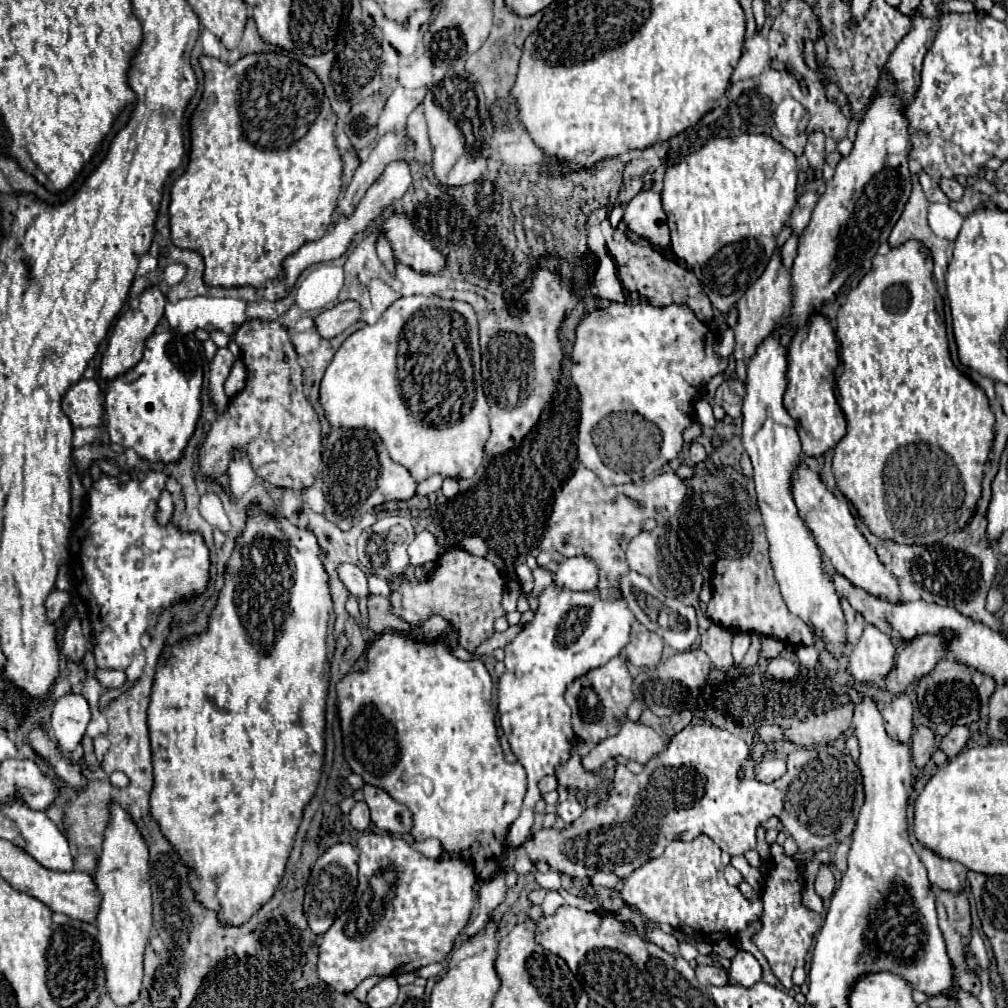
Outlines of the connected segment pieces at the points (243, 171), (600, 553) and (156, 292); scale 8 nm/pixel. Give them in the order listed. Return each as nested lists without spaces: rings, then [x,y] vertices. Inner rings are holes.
[[[254,53],[238,59],[234,65],[226,65],[214,57],[200,57],[200,67],[204,71],[204,93],[192,115],[190,123],[190,161],[182,177],[178,177],[172,185],[170,193],[170,237],[172,243],[180,249],[198,251],[204,257],[204,283],[208,287],[264,287],[268,281],[276,279],[282,273],[282,263],[286,257],[294,255],[304,243],[318,241],[326,229],[332,225],[332,213],[336,209],[338,193],[342,187],[342,161],[340,151],[334,141],[334,121],[336,115],[328,105],[328,97],[324,97],[324,87],[320,79],[300,63],[290,61],[284,53]]]
[[[578,467],[552,503],[548,533],[554,549],[562,557],[588,557],[596,563],[600,575],[596,593],[604,601],[614,601],[620,597],[620,579],[628,573],[624,553],[630,539],[642,531],[646,519],[658,521],[672,517],[678,511],[684,495],[684,481],[670,471],[660,473],[642,485],[604,485],[590,469]]]
[[[152,285],[140,293],[140,303],[136,309],[128,309],[118,317],[112,335],[108,339],[108,347],[100,367],[100,375],[104,379],[118,377],[120,373],[124,373],[124,369],[132,369],[132,365],[140,361],[140,353],[144,351],[144,341],[156,331],[160,319],[164,317],[164,305],[166,305],[166,295],[158,289],[158,285]]]

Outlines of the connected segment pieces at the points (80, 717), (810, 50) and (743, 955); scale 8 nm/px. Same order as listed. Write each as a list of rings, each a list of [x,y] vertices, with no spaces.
[[[68,693],[60,697],[52,711],[52,733],[62,747],[62,751],[72,753],[86,733],[90,721],[90,705],[78,693]]]
[[[806,41],[804,43],[804,51],[802,51],[802,57],[806,61],[806,65],[812,69],[812,71],[818,71],[820,69],[820,63],[816,61],[816,51],[814,51],[814,41]]]
[[[738,951],[736,957],[732,959],[728,975],[730,975],[730,981],[748,987],[748,985],[754,985],[754,983],[760,981],[762,967],[760,967],[760,963],[756,961],[756,957],[752,953]]]

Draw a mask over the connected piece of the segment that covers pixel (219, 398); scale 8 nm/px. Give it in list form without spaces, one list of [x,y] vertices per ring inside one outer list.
[[[218,349],[216,351],[216,357],[210,365],[210,397],[212,397],[212,403],[216,407],[216,413],[222,413],[226,409],[226,403],[228,403],[228,397],[224,393],[224,381],[232,369],[232,363],[234,363],[234,355],[230,353],[230,349]]]

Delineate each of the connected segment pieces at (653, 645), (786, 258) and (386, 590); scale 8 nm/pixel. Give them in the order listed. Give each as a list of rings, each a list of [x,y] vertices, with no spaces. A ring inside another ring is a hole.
[[[634,621],[630,643],[624,647],[624,655],[634,667],[656,667],[662,655],[662,639]]]
[[[794,235],[794,237],[790,237],[790,239],[784,243],[782,251],[780,251],[782,265],[784,265],[786,269],[790,269],[790,267],[792,267],[792,261],[794,261],[794,257],[796,257],[796,241],[798,241],[798,237],[796,237],[796,235]]]
[[[366,573],[366,579],[368,579],[368,591],[370,591],[370,593],[378,593],[378,595],[390,597],[390,585],[388,585],[388,581],[386,581],[384,577]]]

